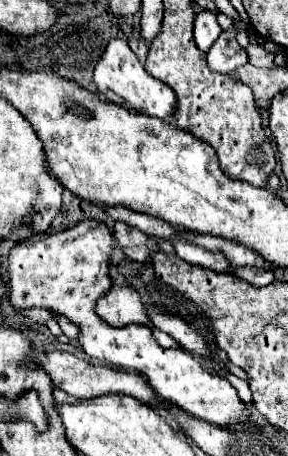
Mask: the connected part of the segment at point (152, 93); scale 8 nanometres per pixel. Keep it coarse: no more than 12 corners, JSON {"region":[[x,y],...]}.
{"region":[[113,39],[95,67],[107,101],[171,121],[177,97]]}

